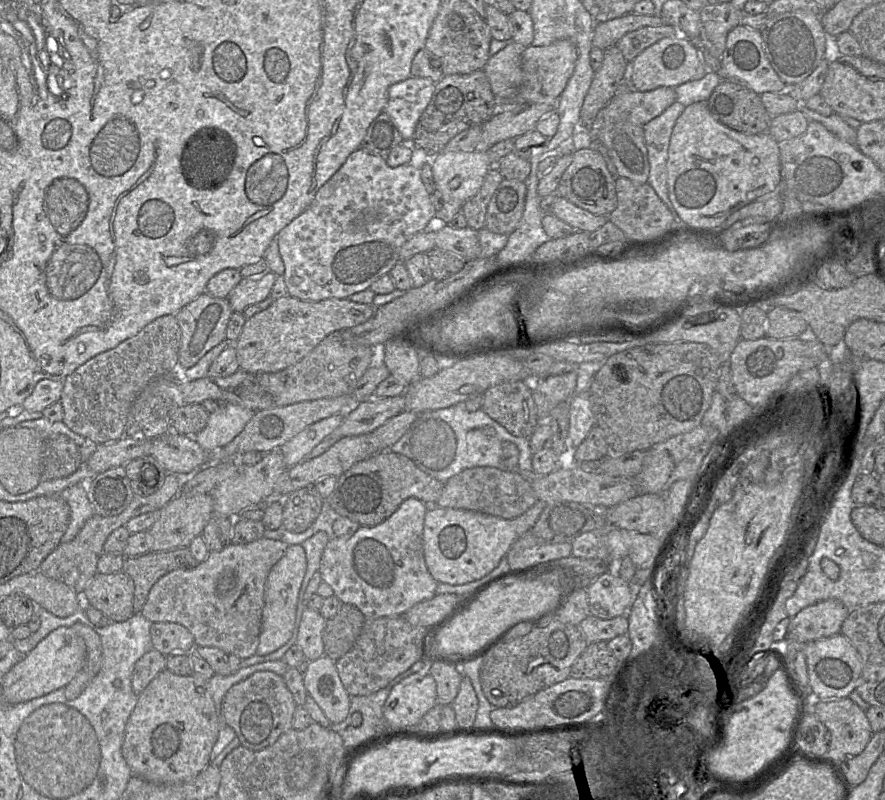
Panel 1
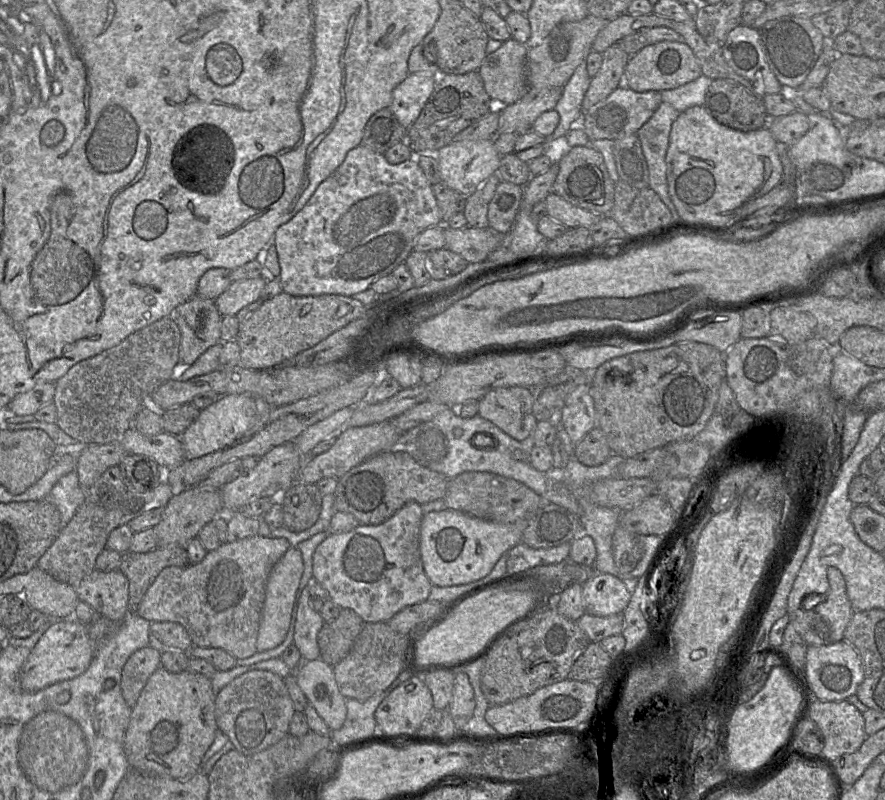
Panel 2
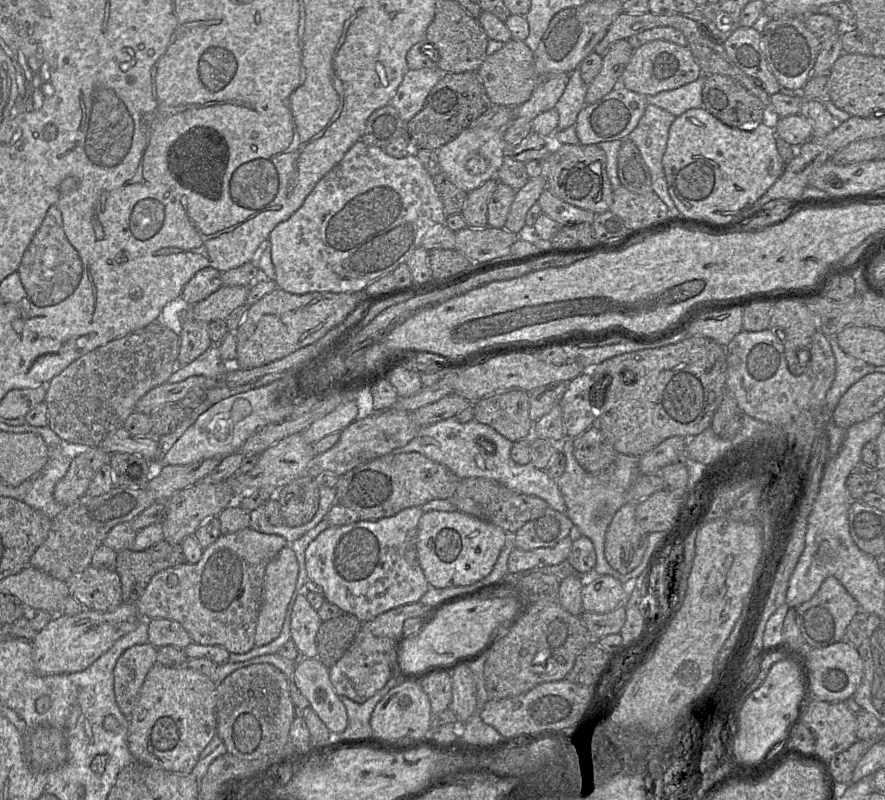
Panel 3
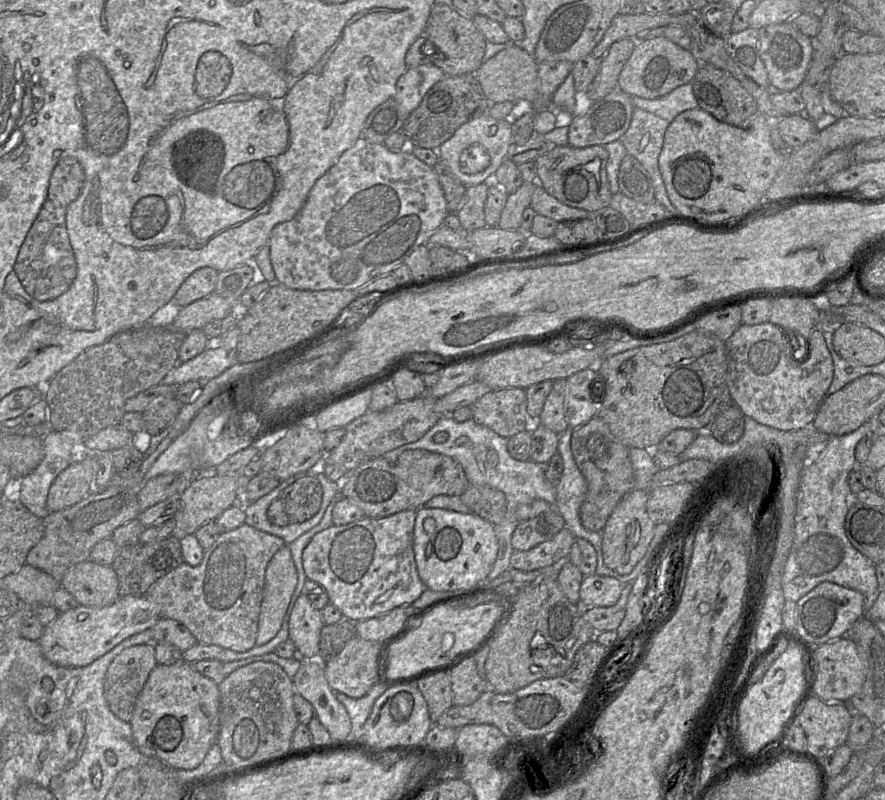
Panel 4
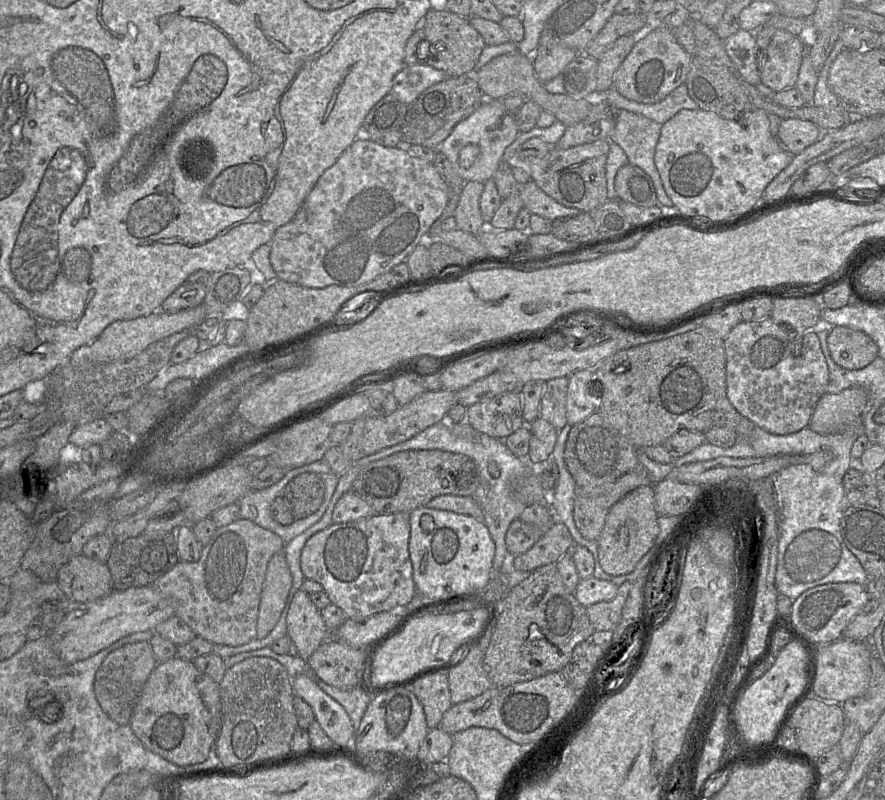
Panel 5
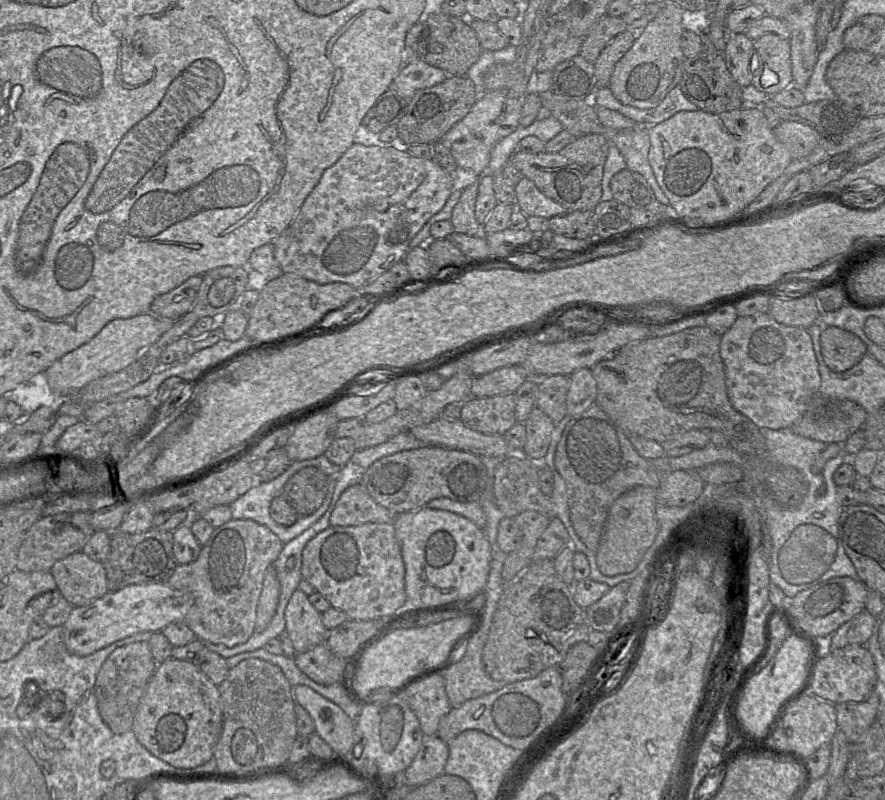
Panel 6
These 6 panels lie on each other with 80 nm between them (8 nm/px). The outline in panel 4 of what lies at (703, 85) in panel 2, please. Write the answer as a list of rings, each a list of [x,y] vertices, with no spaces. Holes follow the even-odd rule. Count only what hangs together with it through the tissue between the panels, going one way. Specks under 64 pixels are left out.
[[[691,82],[659,98],[646,99],[638,96],[631,96],[631,98],[635,108],[653,113],[668,122],[672,122],[681,112],[699,107]]]

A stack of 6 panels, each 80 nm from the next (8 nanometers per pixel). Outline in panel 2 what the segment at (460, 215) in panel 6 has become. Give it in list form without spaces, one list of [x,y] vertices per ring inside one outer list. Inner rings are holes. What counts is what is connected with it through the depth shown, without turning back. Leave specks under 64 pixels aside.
[[[494,173],[472,195],[466,198],[463,214],[467,220],[467,227],[477,229],[488,227],[488,205],[500,182],[500,176]]]

